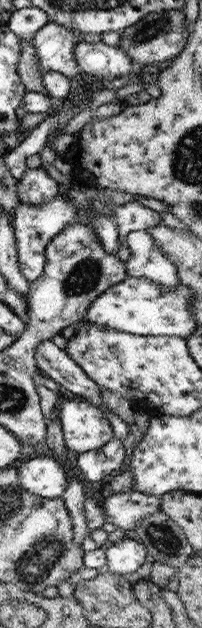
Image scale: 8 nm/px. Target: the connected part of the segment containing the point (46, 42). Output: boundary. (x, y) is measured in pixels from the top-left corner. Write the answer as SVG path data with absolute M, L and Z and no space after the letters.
M51 21L41 27L33 39L40 71L59 71L70 80L78 75L81 69L73 51L75 45L83 41L82 37L79 31Z

